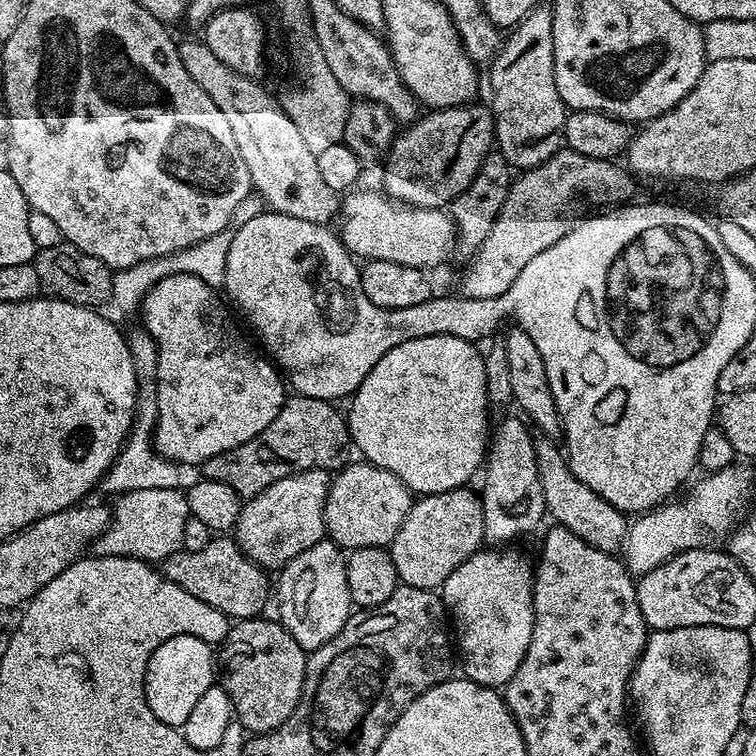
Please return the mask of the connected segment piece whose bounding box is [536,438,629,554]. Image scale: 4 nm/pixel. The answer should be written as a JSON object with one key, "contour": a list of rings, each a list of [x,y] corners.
{"contour":[[[540,438],[536,440],[536,461],[547,515],[553,516],[556,519],[553,521],[559,527],[578,534],[578,538],[582,538],[582,542],[603,552],[619,553],[629,526],[625,513],[610,506],[610,502],[606,502],[606,498],[594,494],[594,490],[590,490],[590,486],[586,486],[578,479],[575,473],[568,468],[565,453],[555,439]]]}

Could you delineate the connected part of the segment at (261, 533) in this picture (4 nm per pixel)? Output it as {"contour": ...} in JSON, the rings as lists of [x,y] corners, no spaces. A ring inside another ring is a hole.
{"contour":[[[311,468],[294,472],[266,486],[262,494],[251,497],[241,507],[234,529],[236,545],[265,570],[285,568],[291,560],[298,558],[298,554],[302,554],[302,550],[310,550],[310,546],[325,539],[324,507],[329,483],[329,473],[321,468]]]}

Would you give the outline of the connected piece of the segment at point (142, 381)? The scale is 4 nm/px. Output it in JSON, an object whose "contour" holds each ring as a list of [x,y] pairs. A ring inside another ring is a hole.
{"contour":[[[139,334],[130,336],[129,344],[134,358],[136,394],[138,407],[136,409],[136,421],[132,423],[132,429],[128,431],[128,439],[125,440],[122,450],[116,456],[110,470],[100,481],[99,491],[119,494],[130,490],[170,490],[180,488],[181,465],[168,460],[156,449],[156,419],[158,418],[158,390],[157,390],[157,344],[152,336]]]}

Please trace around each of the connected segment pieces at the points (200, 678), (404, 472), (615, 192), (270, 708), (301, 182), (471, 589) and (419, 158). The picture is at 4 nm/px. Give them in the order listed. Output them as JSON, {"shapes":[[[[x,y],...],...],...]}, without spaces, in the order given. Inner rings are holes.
{"shapes":[[[[175,635],[154,650],[147,663],[144,693],[147,706],[160,722],[180,728],[206,690],[215,685],[216,658],[213,645],[194,635]]],[[[431,336],[430,338],[410,338],[410,342],[402,342],[402,346],[394,346],[390,354],[378,358],[378,366],[366,374],[364,381],[356,387],[350,397],[348,412],[346,408],[346,419],[348,422],[348,435],[351,443],[361,452],[363,459],[369,464],[378,466],[382,470],[390,470],[400,481],[414,494],[420,496],[433,496],[446,490],[463,488],[469,483],[472,475],[481,471],[486,460],[486,441],[490,436],[490,424],[488,428],[488,391],[486,390],[486,370],[484,369],[484,358],[479,348],[471,340],[462,338],[450,338],[449,336]]],[[[561,150],[555,152],[542,166],[521,171],[508,188],[506,202],[502,206],[490,234],[469,259],[473,260],[469,262],[468,269],[465,270],[464,277],[460,280],[459,295],[470,298],[486,298],[490,302],[496,302],[503,298],[506,290],[510,290],[510,286],[514,286],[514,278],[518,278],[522,266],[526,266],[526,262],[530,262],[530,258],[542,254],[542,250],[554,246],[554,242],[558,242],[558,238],[562,238],[568,232],[570,224],[569,221],[564,221],[564,215],[567,214],[568,207],[575,202],[576,196],[585,196],[588,200],[602,202],[629,194],[632,180],[634,181],[633,173],[627,167],[619,168],[618,165],[619,163],[610,160],[599,160],[571,150]]],[[[264,619],[235,621],[218,652],[218,668],[224,671],[223,688],[232,699],[235,719],[248,734],[272,732],[294,714],[308,665],[306,650],[294,642],[279,619]]],[[[181,39],[178,47],[182,66],[186,66],[190,78],[194,78],[194,82],[198,82],[198,86],[202,86],[202,90],[206,90],[206,94],[210,94],[210,98],[214,98],[214,106],[218,106],[218,110],[222,110],[222,115],[230,121],[234,142],[238,142],[238,154],[242,154],[242,162],[246,162],[246,170],[250,170],[253,189],[265,205],[278,214],[290,214],[290,218],[302,218],[302,222],[331,225],[342,211],[341,193],[330,190],[330,186],[323,181],[318,171],[316,153],[310,150],[310,146],[306,146],[302,133],[298,131],[298,126],[294,126],[294,122],[290,122],[290,118],[284,112],[283,103],[277,97],[275,100],[260,85],[259,79],[243,76],[230,70],[230,66],[226,66],[226,62],[221,62],[205,46],[203,39],[184,41]]],[[[482,548],[447,576],[440,597],[454,620],[465,679],[497,689],[517,672],[533,633],[533,586],[533,563],[514,548]]],[[[480,102],[464,104],[461,108],[425,111],[393,139],[392,147],[388,149],[388,155],[382,164],[383,191],[393,200],[399,200],[401,204],[410,204],[414,208],[447,209],[452,201],[458,198],[458,194],[462,194],[462,190],[466,190],[466,186],[474,182],[488,153],[493,151],[495,134],[496,121],[492,118],[491,107],[484,105],[483,108]]]]}

